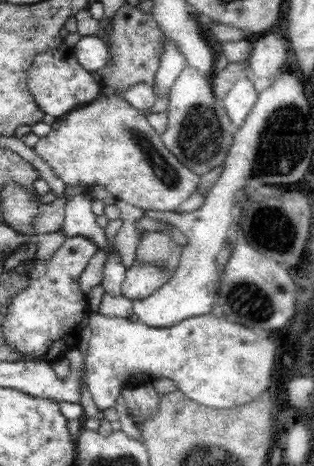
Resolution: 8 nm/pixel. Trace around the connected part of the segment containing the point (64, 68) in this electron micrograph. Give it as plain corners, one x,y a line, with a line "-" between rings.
62,43
58,48
37,54
25,76
27,78
26,84
40,110
44,114
53,115
55,118
60,118
61,115
65,115
65,112
74,107
90,102
103,89
103,84
95,82
89,70
81,68
74,50
65,43

